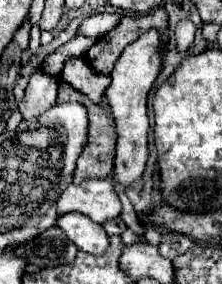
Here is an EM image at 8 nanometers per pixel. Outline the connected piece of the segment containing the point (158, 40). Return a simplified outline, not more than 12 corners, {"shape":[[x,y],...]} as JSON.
{"shape":[[158,29],[126,45],[106,91],[116,121],[112,181],[148,161],[146,97],[162,69]]}

